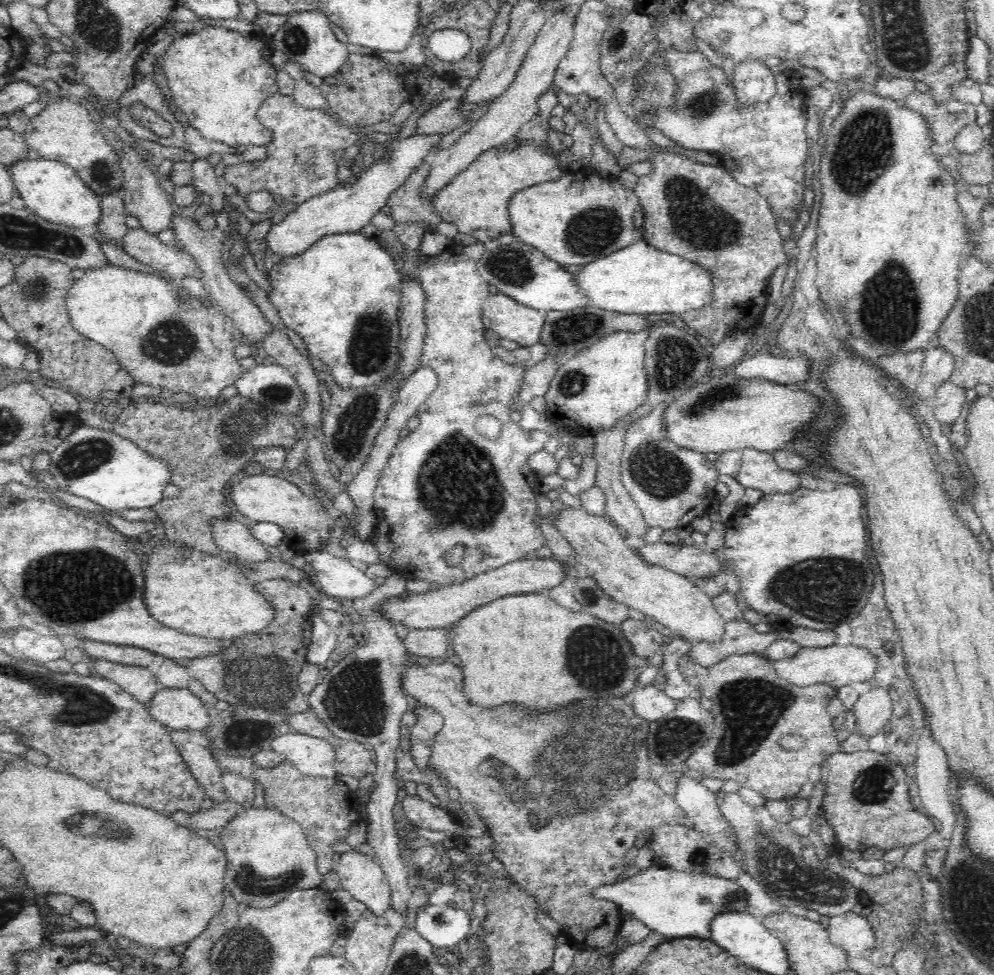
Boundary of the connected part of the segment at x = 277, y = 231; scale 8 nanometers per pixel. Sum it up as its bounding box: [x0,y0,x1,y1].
[266,133,447,256]

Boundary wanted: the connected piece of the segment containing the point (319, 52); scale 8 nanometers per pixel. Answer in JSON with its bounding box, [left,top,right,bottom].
[270,9,348,79]

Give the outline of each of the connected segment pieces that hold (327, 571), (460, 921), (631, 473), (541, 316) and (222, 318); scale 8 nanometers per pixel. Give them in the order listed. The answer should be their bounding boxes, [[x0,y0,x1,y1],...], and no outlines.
[[304,550,380,601],[414,904,470,948],[621,402,720,530],[483,293,546,348],[66,264,245,402]]

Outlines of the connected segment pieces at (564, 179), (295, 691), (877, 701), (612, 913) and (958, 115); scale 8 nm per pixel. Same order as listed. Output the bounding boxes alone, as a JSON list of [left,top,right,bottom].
[[509,171,643,267],[187,579,315,714],[852,686,893,737],[403,658,693,948],[904,90,977,145]]

